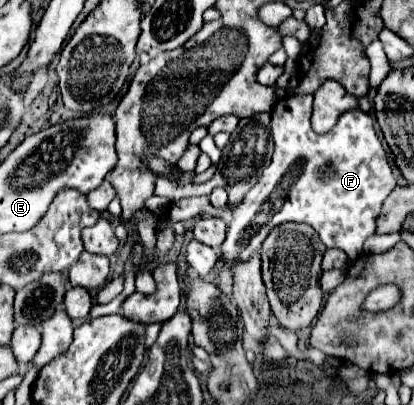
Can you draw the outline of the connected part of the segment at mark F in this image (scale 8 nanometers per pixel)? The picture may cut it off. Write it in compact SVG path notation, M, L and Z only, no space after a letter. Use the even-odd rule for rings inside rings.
M297 94L284 96L276 102L270 122L274 138L272 162L268 168L262 170L262 176L252 186L252 190L238 204L232 206L232 220L226 232L226 240L220 246L220 262L212 270L212 282L218 288L234 284L232 264L246 262L252 254L260 252L260 244L264 242L268 232L282 222L310 224L318 232L326 248L340 248L348 254L350 260L362 256L364 240L376 232L376 222L380 218L382 204L396 188L396 178L388 164L388 154L378 138L374 118L364 114L360 108L348 110L339 118L336 128L332 128L328 134L316 134L310 128L313 100L313 94Z

